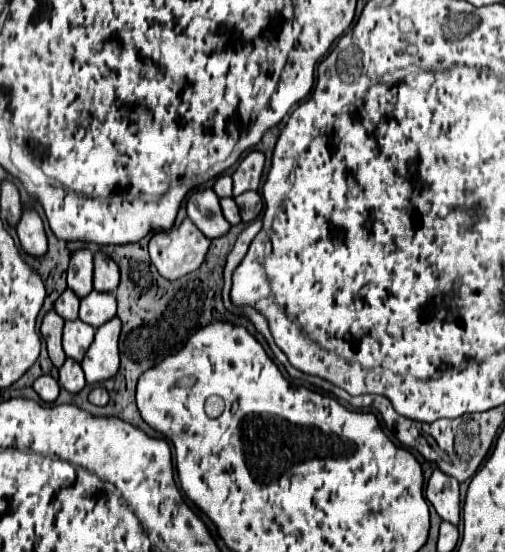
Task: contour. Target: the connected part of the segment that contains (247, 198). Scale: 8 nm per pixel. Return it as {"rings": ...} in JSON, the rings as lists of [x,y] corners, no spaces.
{"rings":[[[243,192],[241,196],[235,198],[235,202],[239,206],[243,222],[255,220],[263,210],[263,202],[261,202],[261,196],[257,192]]]}

